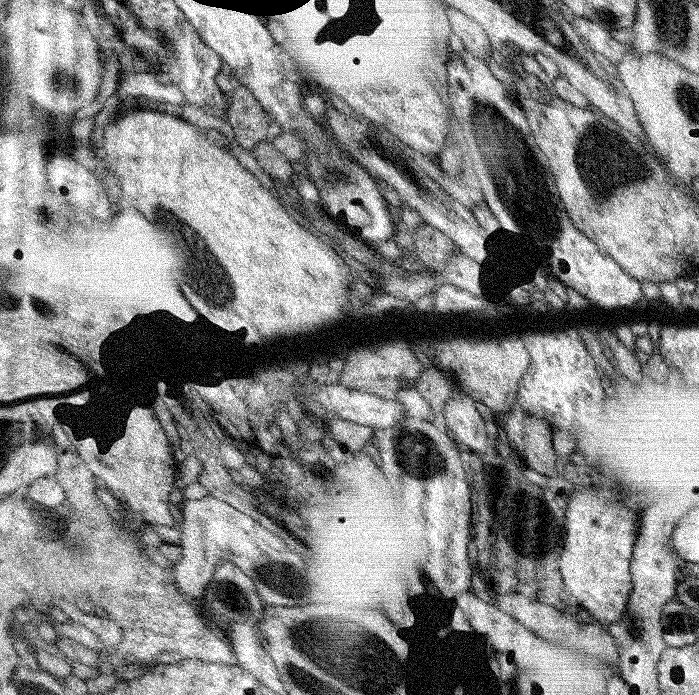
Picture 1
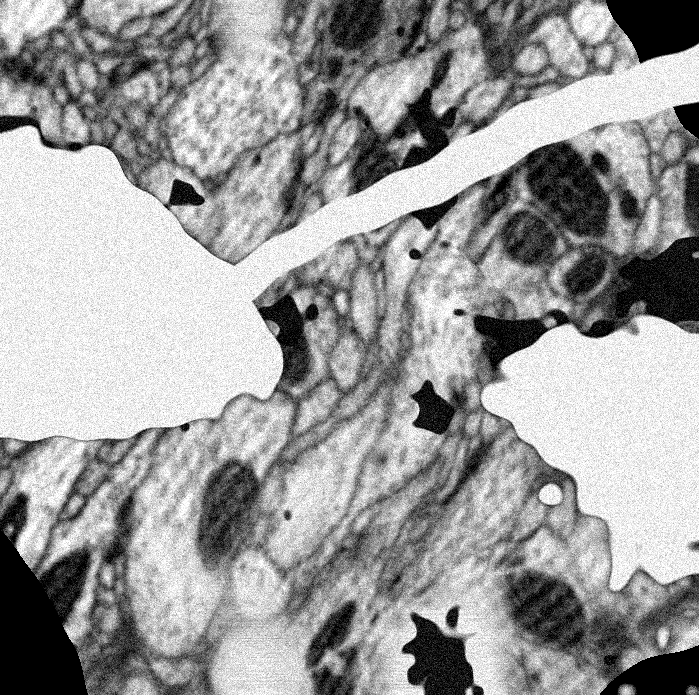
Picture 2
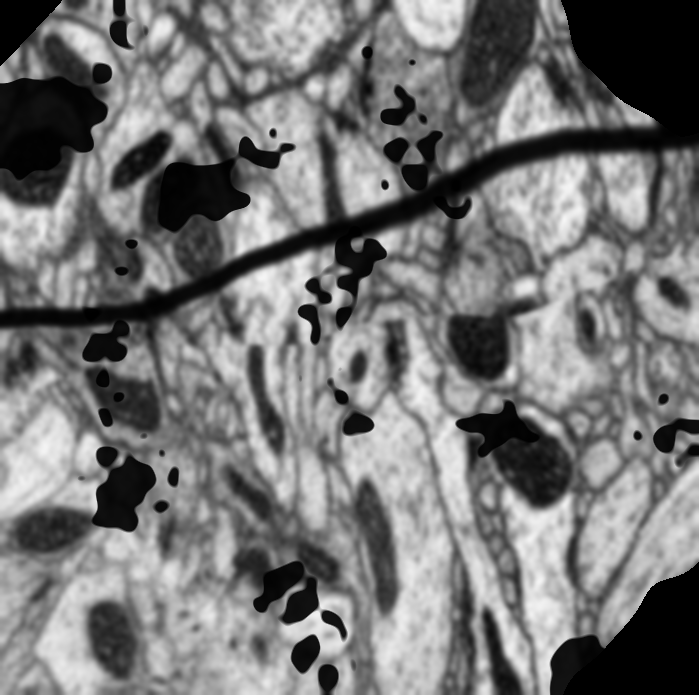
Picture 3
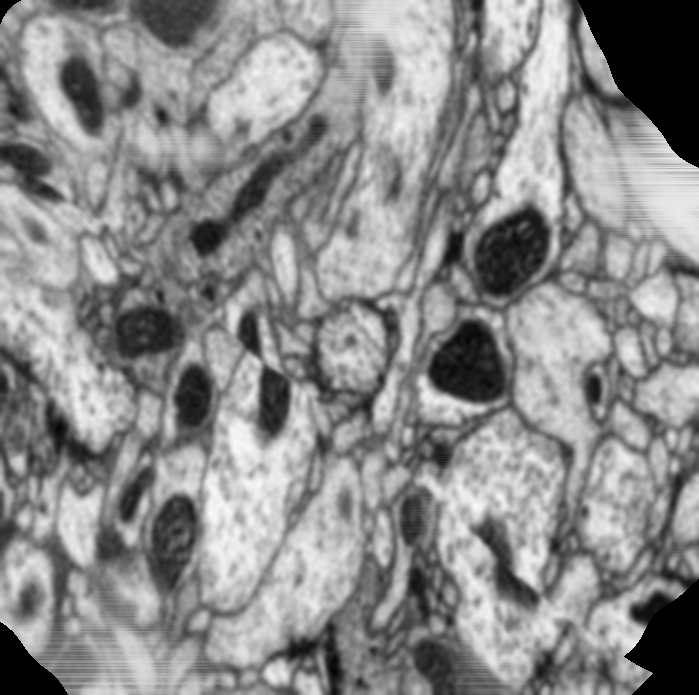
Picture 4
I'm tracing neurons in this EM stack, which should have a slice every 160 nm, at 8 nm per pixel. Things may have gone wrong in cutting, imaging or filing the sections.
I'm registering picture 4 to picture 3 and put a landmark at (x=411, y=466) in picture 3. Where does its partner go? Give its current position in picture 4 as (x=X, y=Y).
(x=402, y=227)

